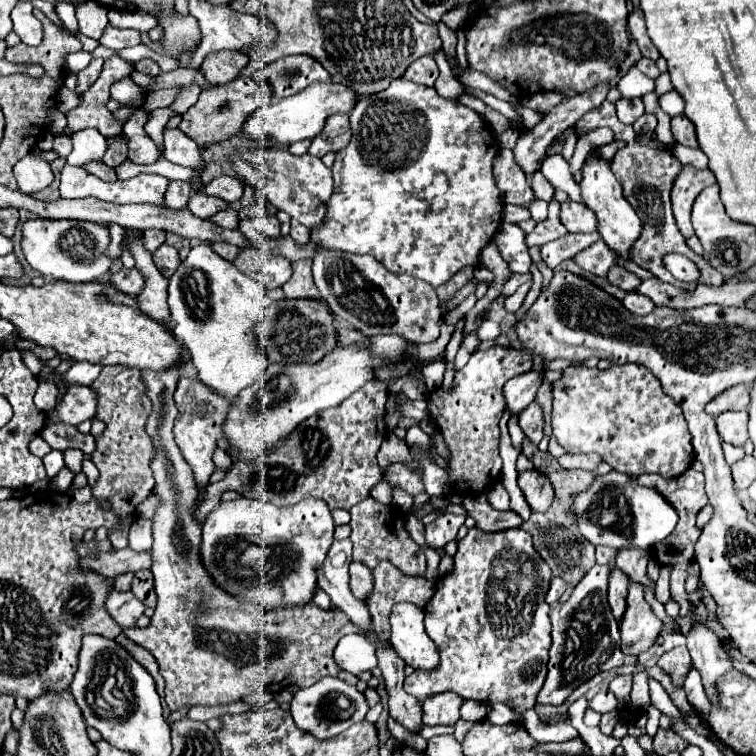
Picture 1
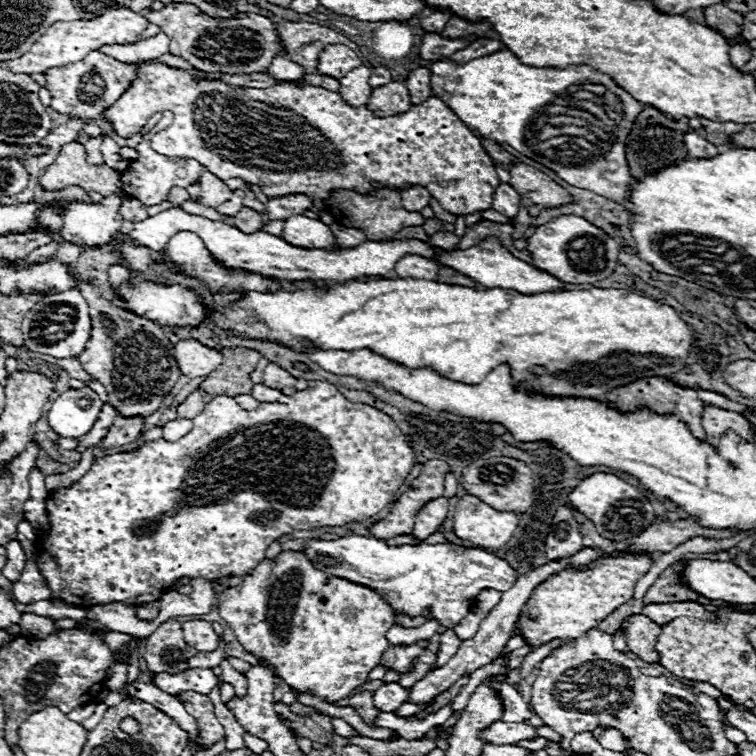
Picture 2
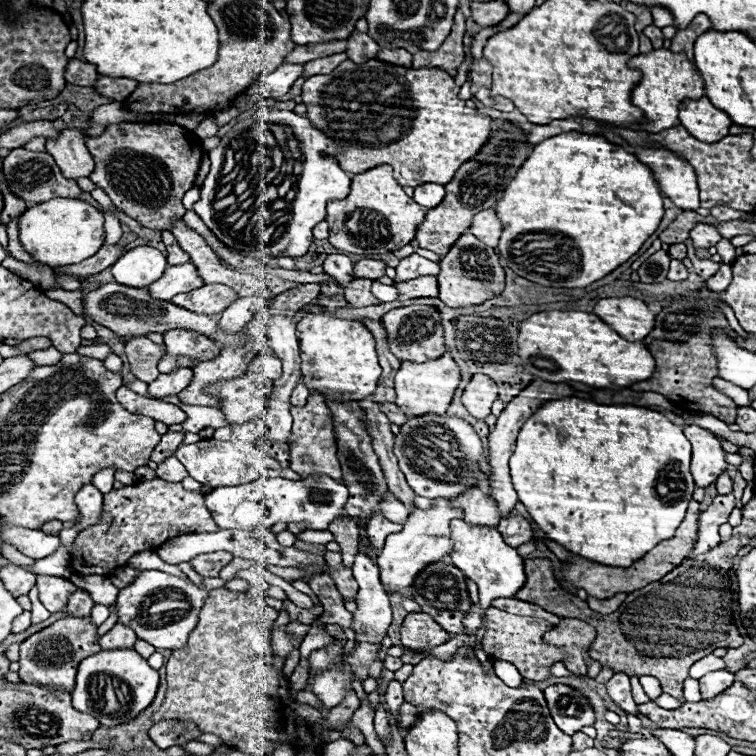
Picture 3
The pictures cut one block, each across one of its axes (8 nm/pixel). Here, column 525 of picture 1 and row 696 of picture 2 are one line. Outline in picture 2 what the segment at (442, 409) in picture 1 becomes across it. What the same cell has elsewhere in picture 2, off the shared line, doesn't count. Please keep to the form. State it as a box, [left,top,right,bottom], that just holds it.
[350,690,380,726]

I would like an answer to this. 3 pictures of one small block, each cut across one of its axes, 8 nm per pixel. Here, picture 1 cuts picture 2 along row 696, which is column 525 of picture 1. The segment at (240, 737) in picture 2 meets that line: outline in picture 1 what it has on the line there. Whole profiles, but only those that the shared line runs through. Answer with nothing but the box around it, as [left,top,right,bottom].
[504,206,530,224]

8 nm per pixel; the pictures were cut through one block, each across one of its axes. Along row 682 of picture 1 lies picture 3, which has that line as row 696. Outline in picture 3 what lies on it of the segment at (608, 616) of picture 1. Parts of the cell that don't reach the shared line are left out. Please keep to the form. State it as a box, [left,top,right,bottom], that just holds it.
[544,684,596,736]

